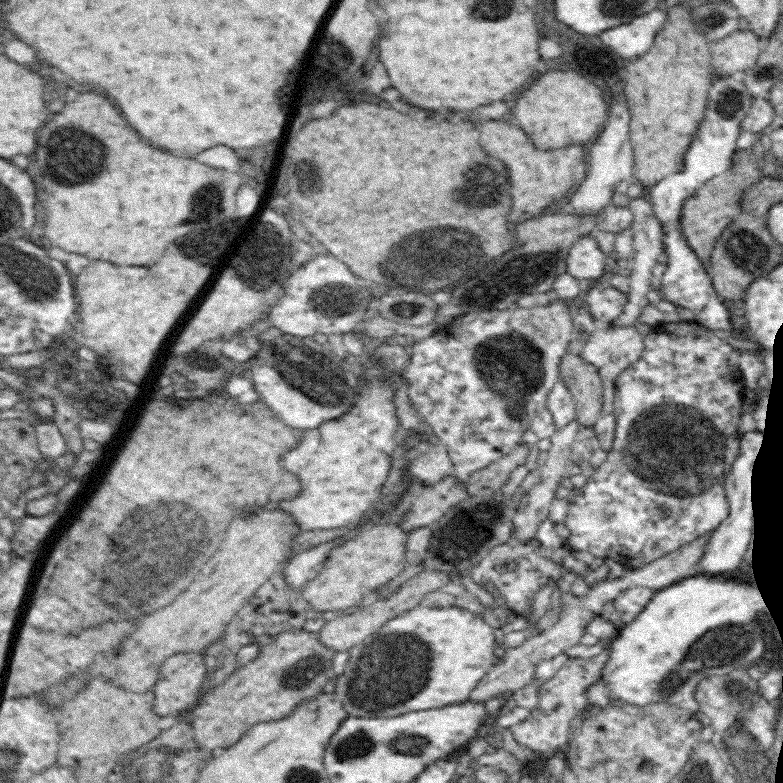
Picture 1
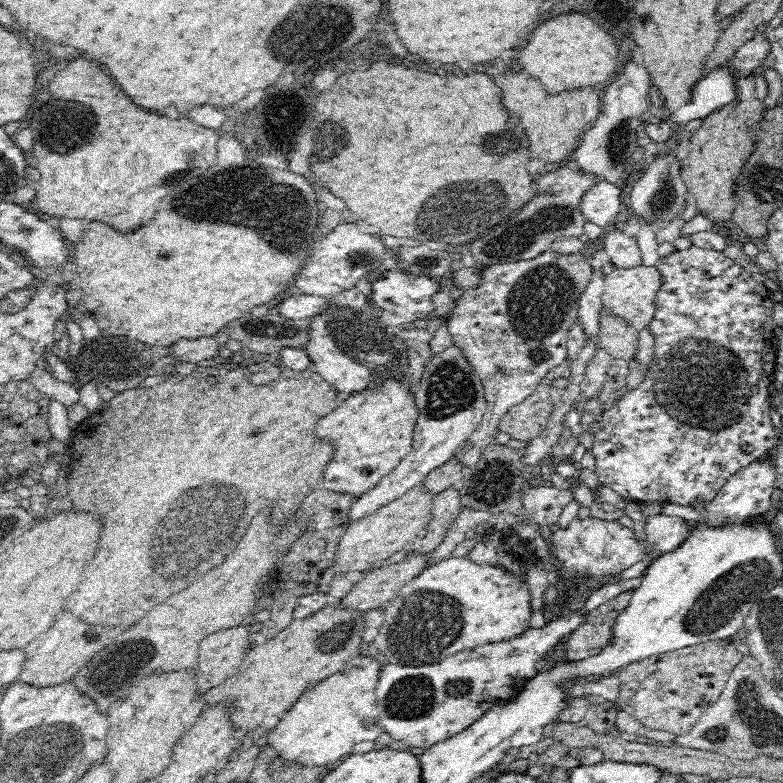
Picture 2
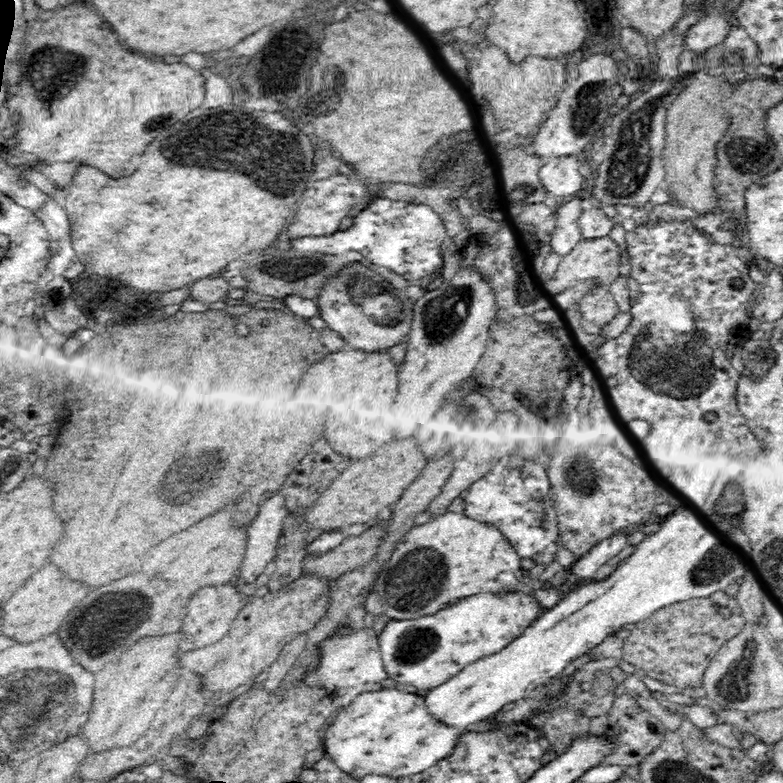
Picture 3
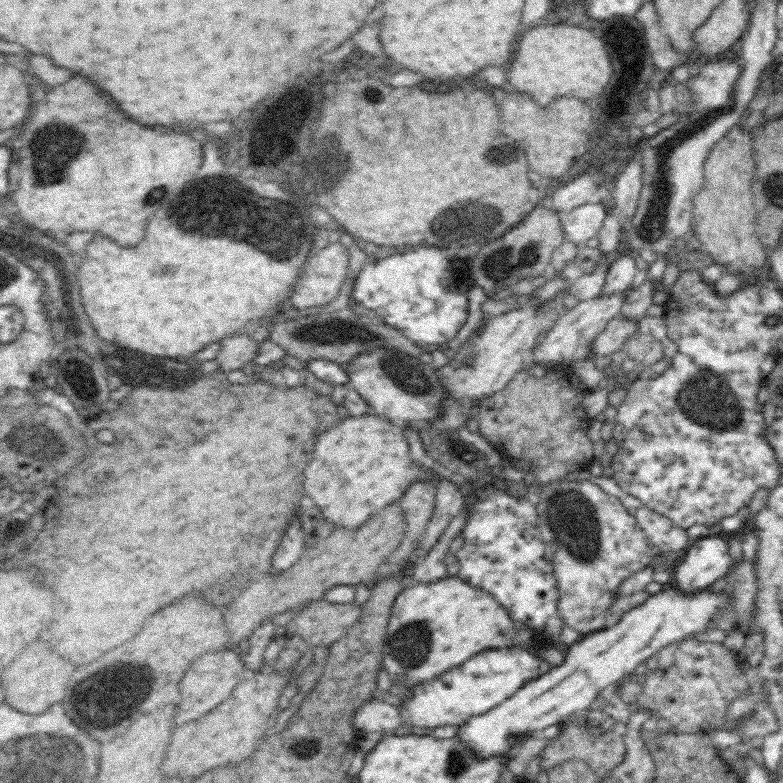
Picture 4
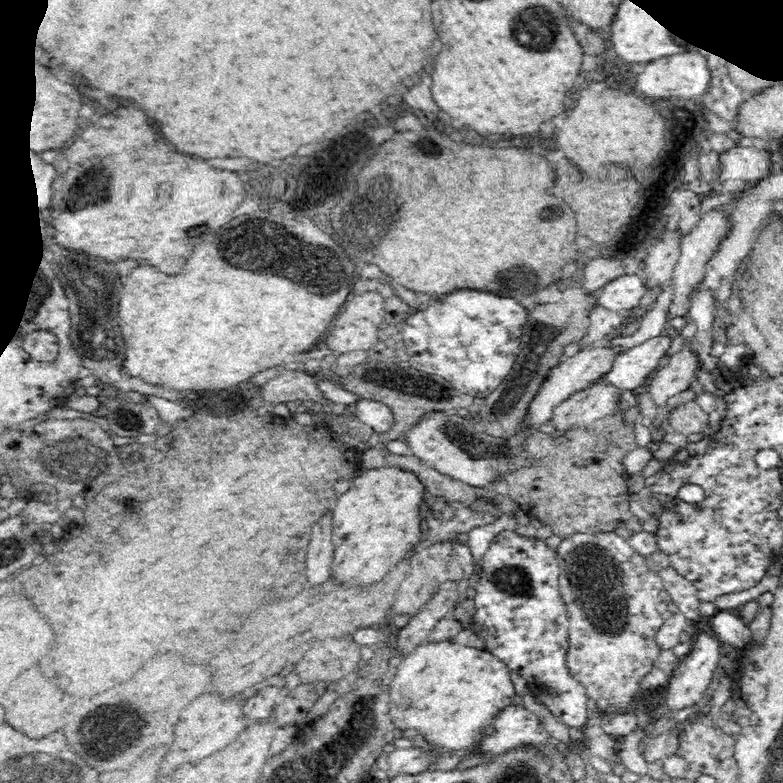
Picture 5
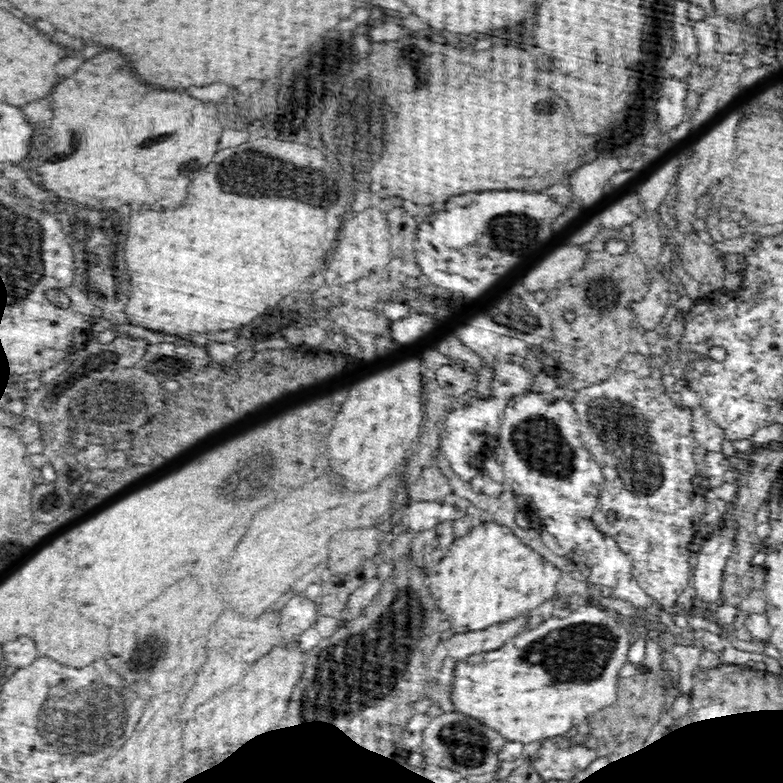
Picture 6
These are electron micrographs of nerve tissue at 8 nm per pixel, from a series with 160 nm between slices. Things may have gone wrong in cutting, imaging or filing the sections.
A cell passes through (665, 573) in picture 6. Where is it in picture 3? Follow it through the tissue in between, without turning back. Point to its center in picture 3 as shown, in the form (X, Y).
(596, 493)

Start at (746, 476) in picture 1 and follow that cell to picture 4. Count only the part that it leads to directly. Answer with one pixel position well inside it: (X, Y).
(706, 561)

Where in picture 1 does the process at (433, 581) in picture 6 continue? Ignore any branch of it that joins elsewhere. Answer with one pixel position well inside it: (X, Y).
(431, 656)

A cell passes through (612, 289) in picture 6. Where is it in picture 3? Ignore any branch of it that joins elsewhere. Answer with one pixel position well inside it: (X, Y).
(524, 358)

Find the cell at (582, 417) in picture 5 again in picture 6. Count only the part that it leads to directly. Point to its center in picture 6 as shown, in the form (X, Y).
(554, 263)

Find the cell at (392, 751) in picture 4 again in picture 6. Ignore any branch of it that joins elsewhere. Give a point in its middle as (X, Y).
(551, 678)

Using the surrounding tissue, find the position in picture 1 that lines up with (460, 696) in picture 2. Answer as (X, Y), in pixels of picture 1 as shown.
(413, 751)

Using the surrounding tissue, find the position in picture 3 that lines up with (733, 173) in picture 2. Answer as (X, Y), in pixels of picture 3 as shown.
(704, 139)

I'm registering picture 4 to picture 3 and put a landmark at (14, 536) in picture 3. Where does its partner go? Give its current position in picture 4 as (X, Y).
(18, 596)

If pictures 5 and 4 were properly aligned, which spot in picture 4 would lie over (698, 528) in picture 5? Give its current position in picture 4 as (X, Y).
(674, 461)

